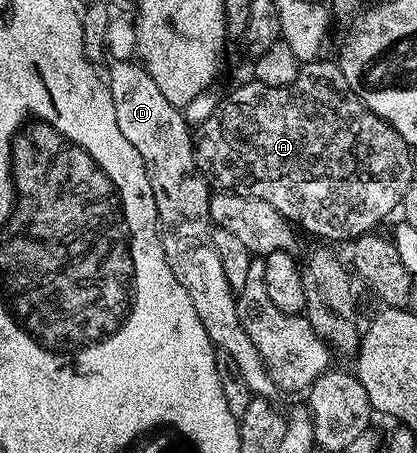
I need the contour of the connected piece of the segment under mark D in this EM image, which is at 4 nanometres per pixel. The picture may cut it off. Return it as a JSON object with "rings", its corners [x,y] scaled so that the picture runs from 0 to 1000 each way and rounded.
{"rings":[[[319,135],[273,137],[269,155],[254,161],[254,177],[273,219],[283,280],[321,322],[321,333],[341,342],[369,422],[374,486],[388,517],[384,543],[398,563],[398,581],[408,581],[408,598],[417,598],[427,625],[446,634],[446,651],[456,651],[456,669],[465,669],[465,687],[475,687],[475,704],[484,704],[484,722],[494,722],[494,740],[504,740],[508,759],[525,777],[561,790],[571,819],[580,819],[580,837],[590,837],[590,854],[600,854],[607,872],[659,887],[667,861],[657,837],[647,837],[638,801],[628,784],[619,784],[619,766],[600,757],[600,740],[590,740],[571,704],[568,649],[552,625],[542,625],[532,572],[523,572],[523,554],[513,554],[513,499],[499,464],[504,400],[470,369],[460,331],[463,287],[456,276],[451,285],[448,263],[422,243],[429,241],[424,225],[398,219],[343,141]]]}

